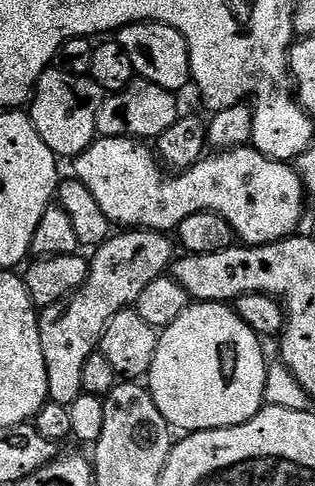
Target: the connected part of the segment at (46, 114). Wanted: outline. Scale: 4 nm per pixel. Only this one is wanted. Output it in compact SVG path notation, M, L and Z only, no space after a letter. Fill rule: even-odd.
M47 69L38 79L28 104L28 114L36 133L63 160L73 160L84 153L99 138L98 114L102 108L104 92L100 85L84 75L64 73L61 69Z

